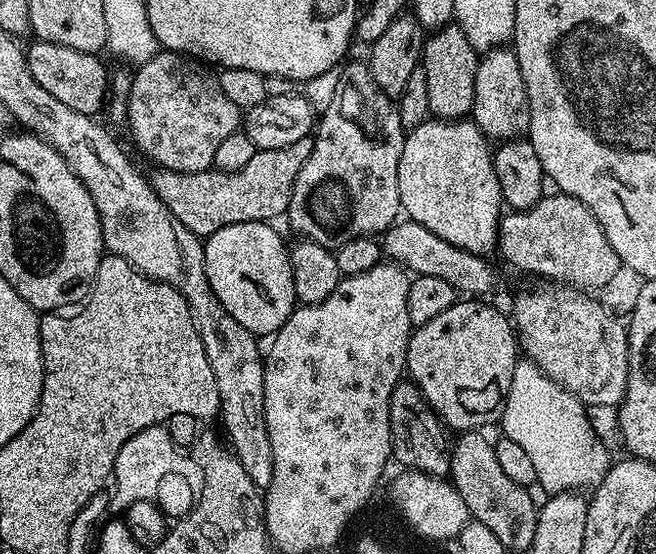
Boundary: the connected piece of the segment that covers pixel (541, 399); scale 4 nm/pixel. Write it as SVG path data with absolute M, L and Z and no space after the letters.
M527 358L517 359L508 397L504 400L503 435L526 450L534 465L536 482L550 494L591 489L608 472L608 448L588 421L588 412L579 398L555 384L537 364Z

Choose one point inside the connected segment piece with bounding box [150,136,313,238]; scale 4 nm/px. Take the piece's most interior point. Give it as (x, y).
(203, 201)

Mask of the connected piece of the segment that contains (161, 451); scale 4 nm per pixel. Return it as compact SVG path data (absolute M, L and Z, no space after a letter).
M163 425L147 427L128 439L119 450L115 459L113 472L115 494L109 501L109 509L126 510L134 504L157 504L160 500L160 486L178 486L180 494L170 498L172 500L173 516L178 518L191 510L199 494L204 489L204 475L199 463L193 457L176 446L171 434Z

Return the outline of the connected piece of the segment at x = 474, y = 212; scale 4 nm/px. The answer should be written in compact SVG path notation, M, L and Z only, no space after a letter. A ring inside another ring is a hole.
M429 118L424 123L419 124L418 127L411 129L405 135L404 145L402 146L402 158L398 162L398 194L400 195L400 206L403 215L409 220L426 226L426 230L438 234L438 238L446 238L446 242L450 242L470 254L487 257L489 255L488 252L495 253L500 238L500 221L502 219L500 208L502 209L502 201L500 199L498 178L494 174L494 166L492 165L492 154L493 149L490 147L489 141L480 133L478 125L473 124L471 119L468 118L463 120L437 120L435 118Z

